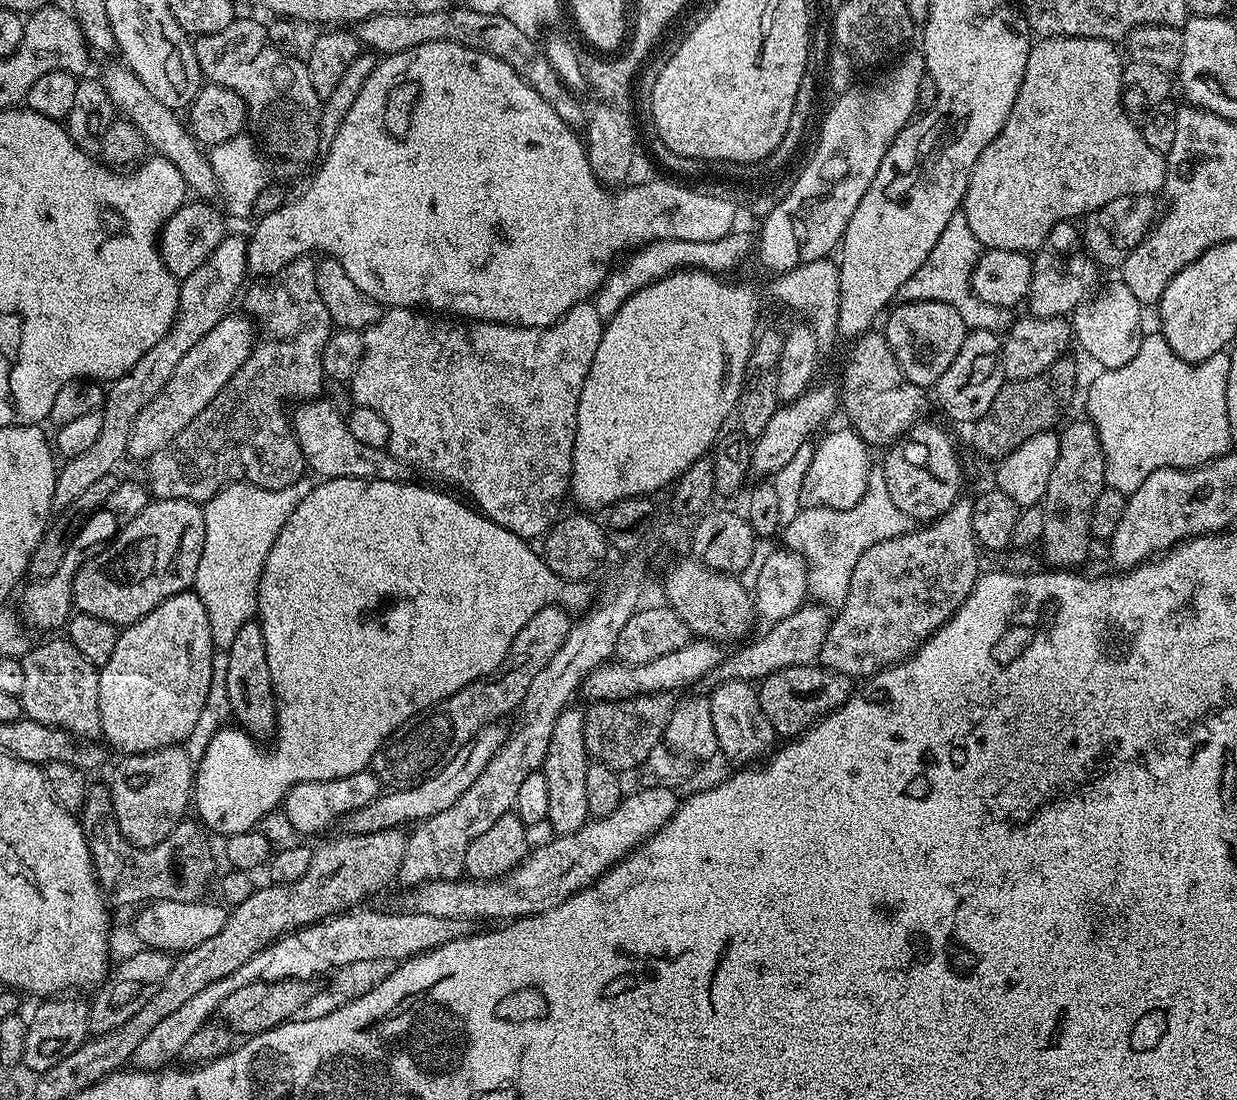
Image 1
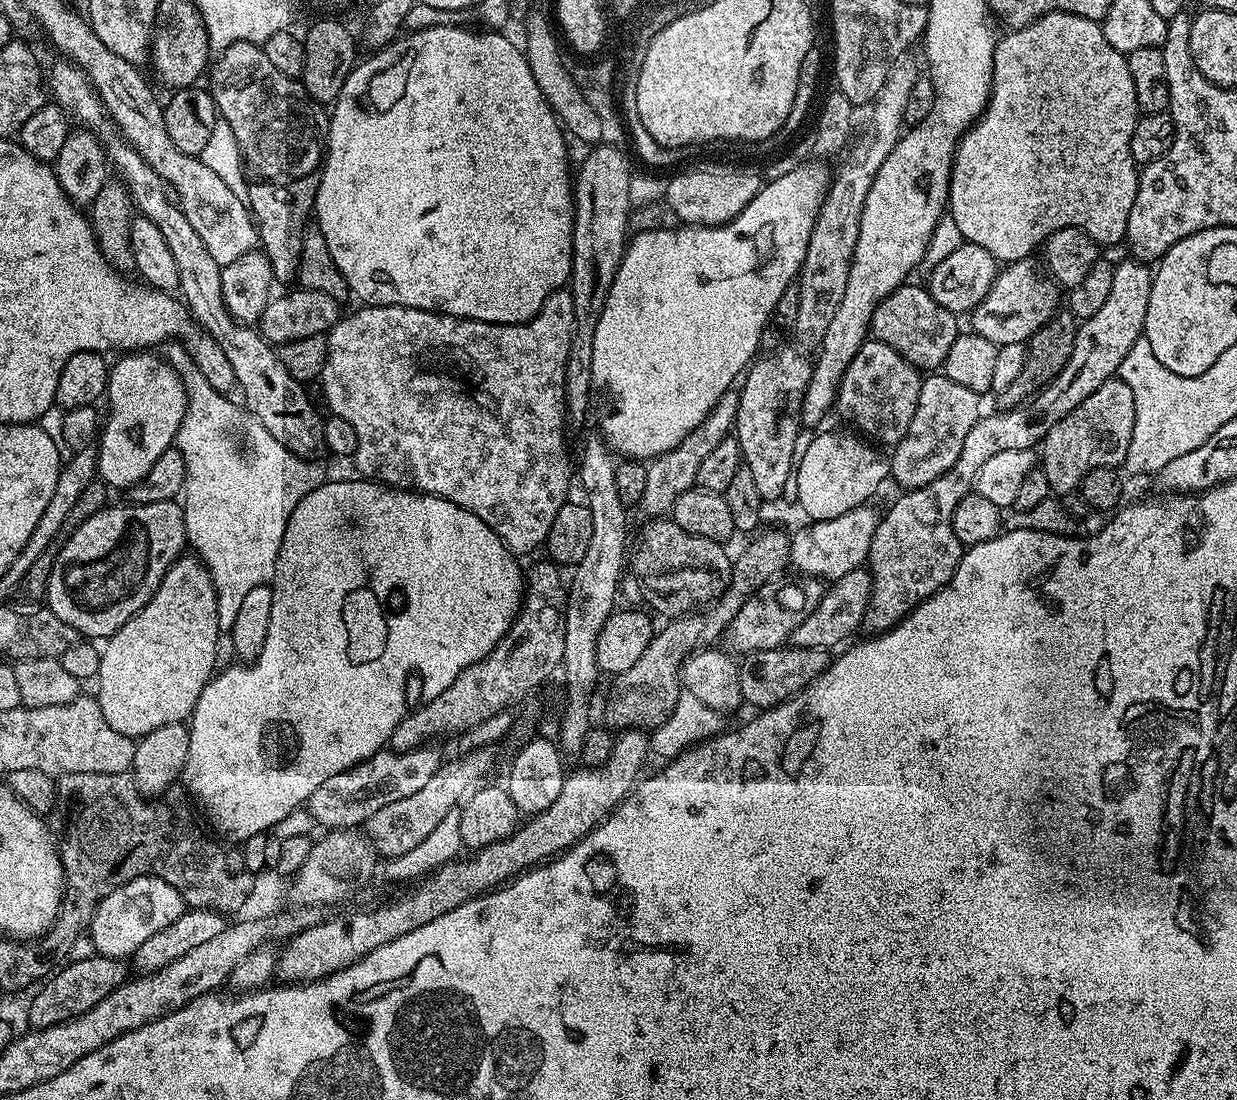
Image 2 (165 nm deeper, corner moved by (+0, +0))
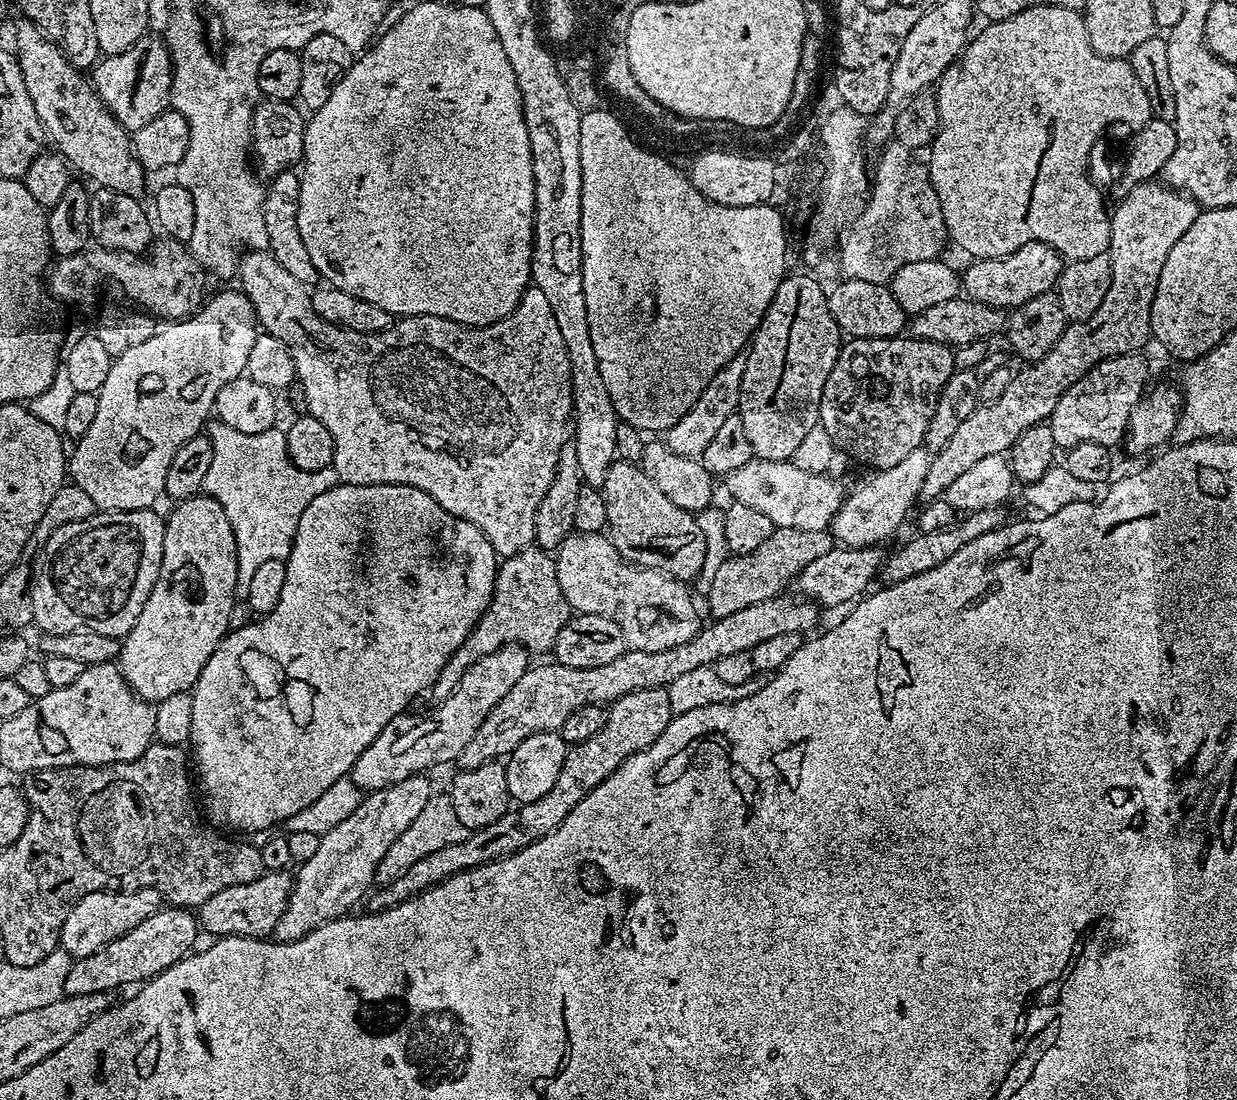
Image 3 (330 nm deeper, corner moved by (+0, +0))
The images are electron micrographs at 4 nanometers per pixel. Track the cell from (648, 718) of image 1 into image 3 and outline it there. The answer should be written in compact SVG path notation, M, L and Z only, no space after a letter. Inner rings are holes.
M776 528L755 550L750 550L741 556L732 554L718 566L714 578L707 581L708 608L715 619L721 620L728 614L735 614L738 610L746 610L746 606L758 606L758 602L773 600L781 595L784 588L795 581L796 576L814 558L822 558L834 547L834 541L827 531L811 532L810 530L794 530L793 528Z

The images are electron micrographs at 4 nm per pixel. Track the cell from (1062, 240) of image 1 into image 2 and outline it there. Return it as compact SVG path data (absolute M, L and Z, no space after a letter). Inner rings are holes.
M1028 260L1005 263L997 271L996 280L990 286L990 294L986 294L980 305L972 309L971 331L982 338L990 338L990 342L997 346L1024 344L1050 317L1055 316L1058 311L1056 303L1059 300L1061 303L1062 300L1061 293L1057 285L1039 267L1037 268Z

